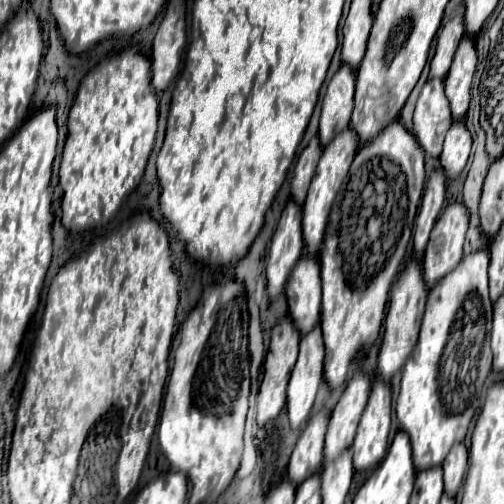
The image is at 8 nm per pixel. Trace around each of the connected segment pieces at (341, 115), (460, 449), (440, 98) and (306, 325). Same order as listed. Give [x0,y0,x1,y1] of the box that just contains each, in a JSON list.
[[320,64,354,146],[442,444,468,498],[414,80,452,156],[286,256,322,334]]

